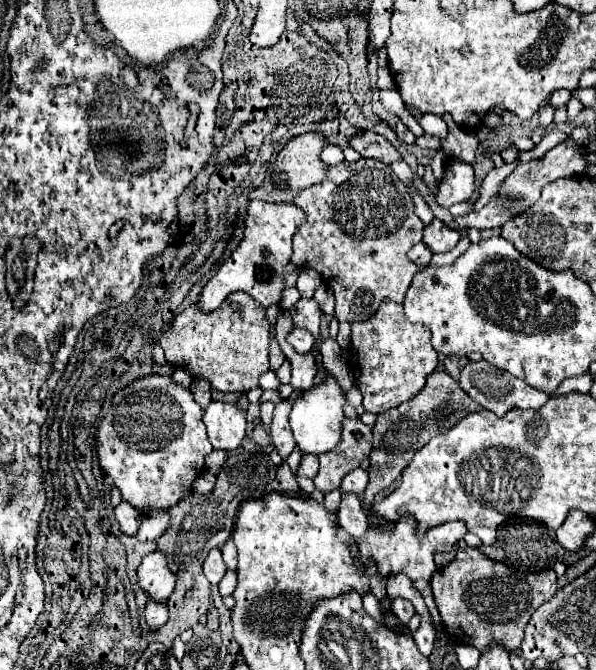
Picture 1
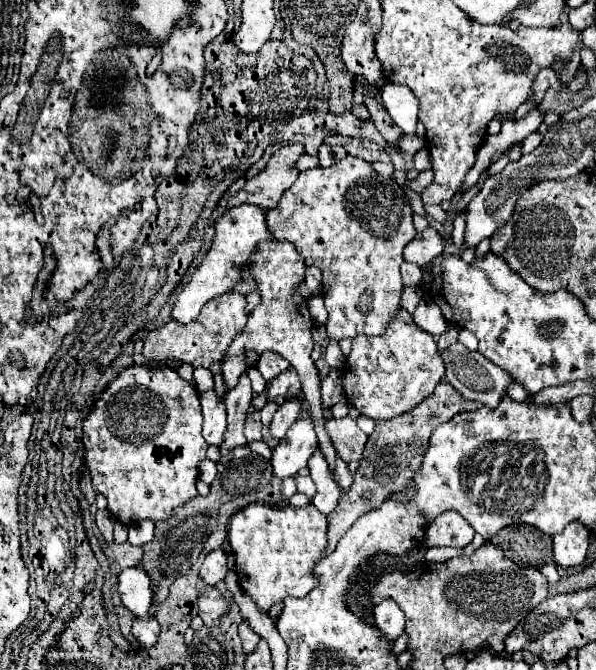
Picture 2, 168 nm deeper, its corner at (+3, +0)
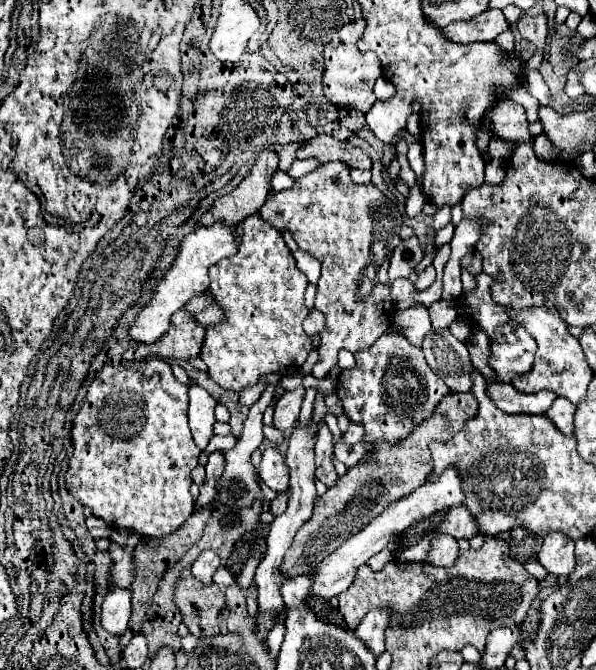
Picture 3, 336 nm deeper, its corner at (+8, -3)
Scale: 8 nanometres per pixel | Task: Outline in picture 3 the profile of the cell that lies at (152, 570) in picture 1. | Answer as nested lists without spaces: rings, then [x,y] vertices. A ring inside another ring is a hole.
[[[114,589],[104,597],[100,623],[112,635],[122,635],[128,629],[130,621],[130,591],[128,589]]]

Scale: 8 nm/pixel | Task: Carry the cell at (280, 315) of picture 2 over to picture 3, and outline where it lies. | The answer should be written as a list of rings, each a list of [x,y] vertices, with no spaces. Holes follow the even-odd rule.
[[[256,213],[238,223],[234,227],[234,235],[238,241],[238,253],[210,267],[210,287],[206,291],[206,295],[212,297],[214,305],[224,309],[226,321],[214,323],[206,329],[200,359],[206,363],[208,375],[220,387],[240,393],[248,385],[254,385],[262,375],[276,373],[286,367],[300,369],[308,353],[312,351],[312,341],[302,329],[302,321],[308,315],[308,309],[304,305],[304,291],[308,287],[308,279],[302,271],[298,271],[296,259],[282,241],[280,231]]]

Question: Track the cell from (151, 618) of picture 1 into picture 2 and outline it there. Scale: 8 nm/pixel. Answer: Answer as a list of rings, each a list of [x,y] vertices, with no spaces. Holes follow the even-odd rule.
[[[133,618],[133,630],[131,632],[141,642],[141,648],[151,648],[159,636],[159,622],[155,618],[149,618],[149,620]]]

